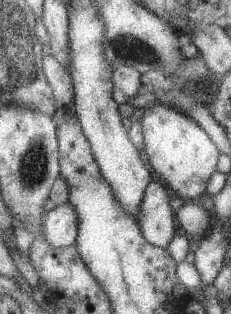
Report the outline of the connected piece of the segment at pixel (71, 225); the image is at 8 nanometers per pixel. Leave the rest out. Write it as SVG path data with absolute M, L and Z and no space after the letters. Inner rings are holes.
M70 202L55 207L42 217L46 239L60 249L77 243L79 225L80 217L77 209L74 209L74 205Z

